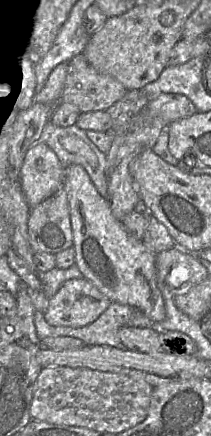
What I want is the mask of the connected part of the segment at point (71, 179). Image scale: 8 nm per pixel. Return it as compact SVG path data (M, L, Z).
M79 165L60 169L60 187L65 191L77 265L84 279L92 282L112 303L142 310L156 326L166 317L162 293L157 286L156 253L136 239L117 220L96 192L87 172Z

